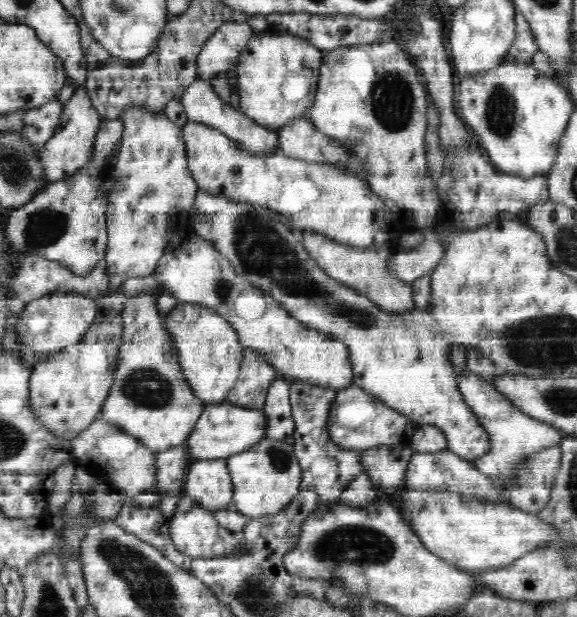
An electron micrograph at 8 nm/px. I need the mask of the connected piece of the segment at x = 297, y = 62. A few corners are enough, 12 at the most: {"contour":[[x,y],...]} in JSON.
{"contour":[[256,32],[210,83],[278,132],[306,117],[323,51]]}

